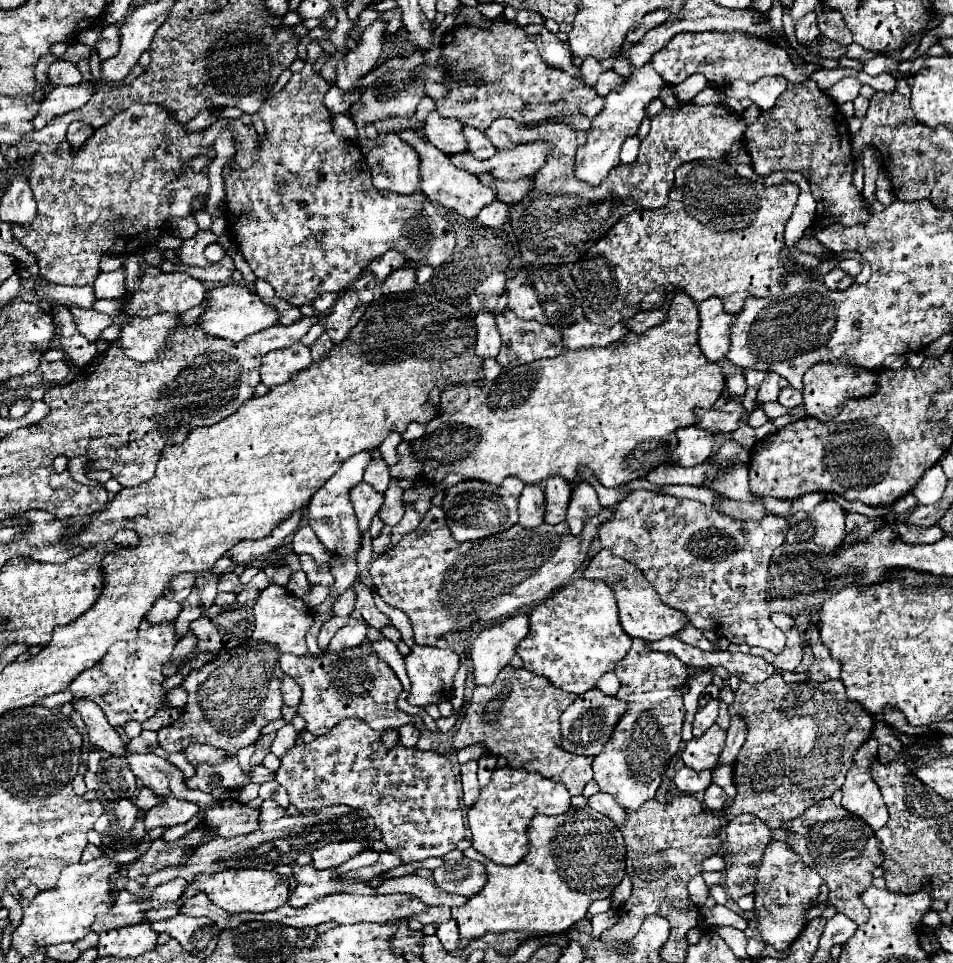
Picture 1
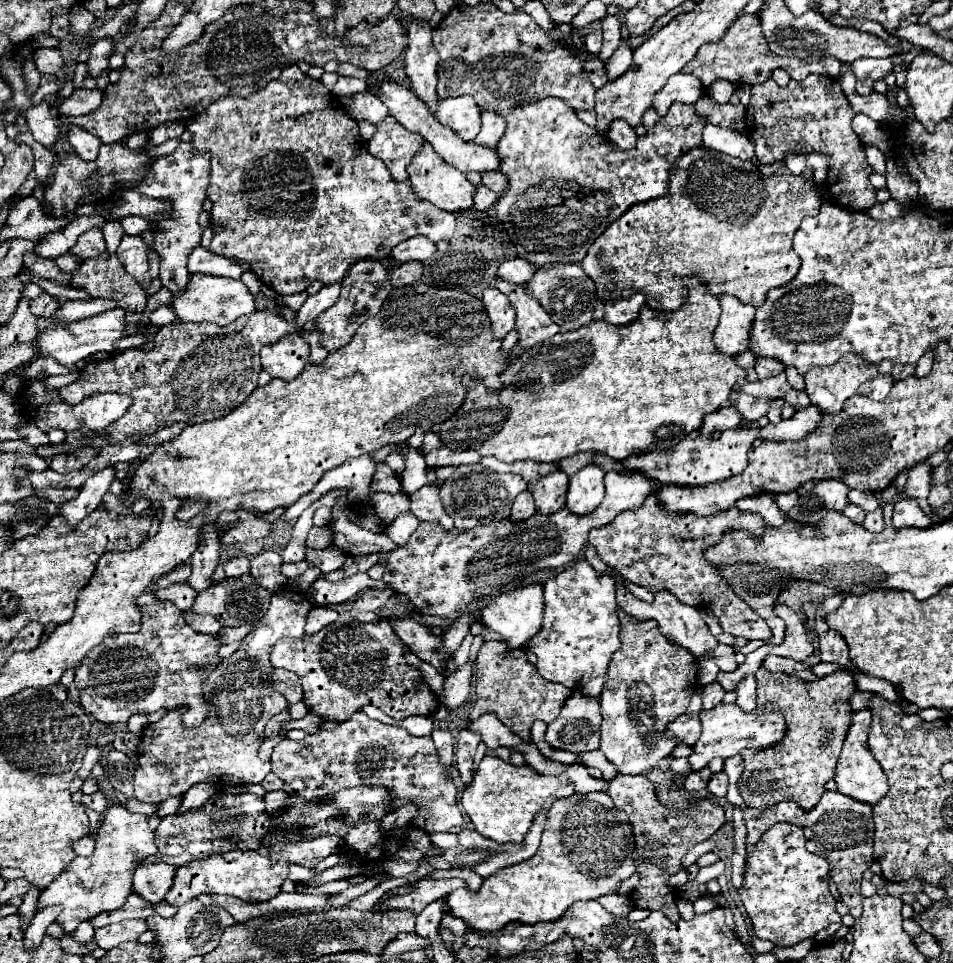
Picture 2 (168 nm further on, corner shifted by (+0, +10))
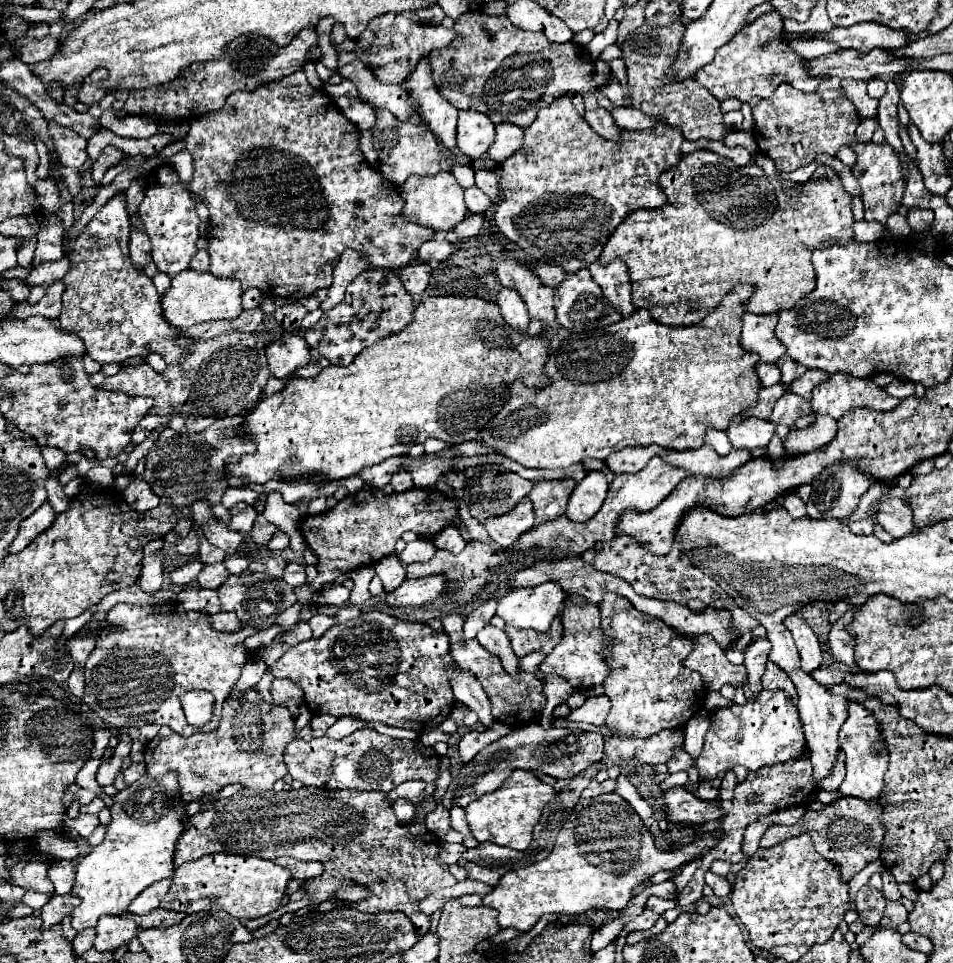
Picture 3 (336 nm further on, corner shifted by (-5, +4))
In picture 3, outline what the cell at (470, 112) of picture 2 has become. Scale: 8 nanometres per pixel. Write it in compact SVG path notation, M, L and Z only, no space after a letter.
M459 110L459 124L457 124L457 150L477 160L487 154L489 146L495 138L495 126L485 114L475 110Z

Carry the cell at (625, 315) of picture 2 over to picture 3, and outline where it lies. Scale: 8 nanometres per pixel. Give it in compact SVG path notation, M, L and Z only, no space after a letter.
M597 260L595 264L589 266L589 272L591 272L593 280L601 286L605 298L613 306L617 306L617 310L621 310L621 314L625 314L623 318L629 318L635 312L635 308L631 304L631 278L627 274L627 266L619 260L603 266Z

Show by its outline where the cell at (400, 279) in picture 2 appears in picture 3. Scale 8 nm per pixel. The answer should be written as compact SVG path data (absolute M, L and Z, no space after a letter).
M413 262L413 264L403 266L399 270L399 276L401 276L401 282L403 282L405 290L413 296L419 296L429 284L431 266L425 264L425 262Z

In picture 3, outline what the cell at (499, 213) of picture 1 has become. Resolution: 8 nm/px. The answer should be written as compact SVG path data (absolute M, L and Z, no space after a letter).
M471 186L471 188L465 190L465 204L467 204L469 212L483 214L483 212L491 210L491 204L493 202L485 194L481 194L481 190L477 186Z

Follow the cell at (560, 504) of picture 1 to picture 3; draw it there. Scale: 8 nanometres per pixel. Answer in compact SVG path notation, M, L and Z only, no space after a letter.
M571 478L537 482L529 494L535 516L543 522L563 516L563 512L567 508L567 500L569 500L575 484L577 482Z

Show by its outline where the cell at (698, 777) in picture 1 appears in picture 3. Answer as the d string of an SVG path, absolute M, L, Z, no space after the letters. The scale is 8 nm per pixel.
M719 778L699 782L695 794L697 794L699 798L703 798L703 800L717 800L717 798L719 798L719 784L721 784Z

